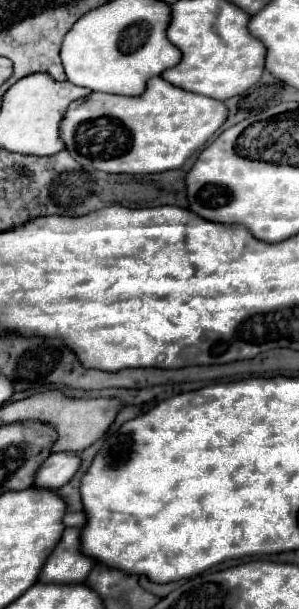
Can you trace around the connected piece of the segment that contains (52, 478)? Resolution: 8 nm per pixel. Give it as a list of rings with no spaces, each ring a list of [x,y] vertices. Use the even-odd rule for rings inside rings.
[[[50,454],[36,472],[34,488],[58,490],[62,488],[78,470],[80,458],[78,454]]]

